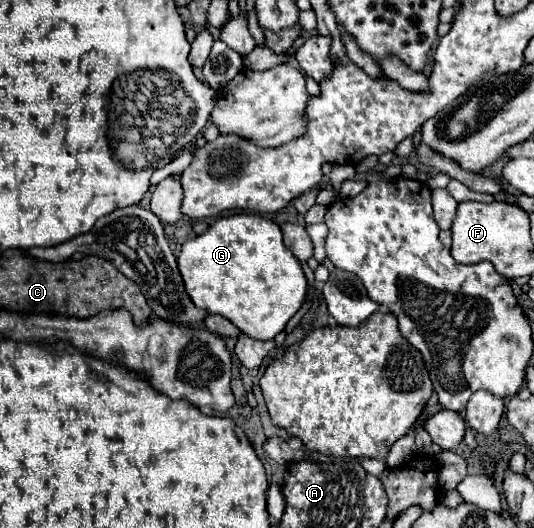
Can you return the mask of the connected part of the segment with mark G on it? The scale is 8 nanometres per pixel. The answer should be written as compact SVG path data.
M234 214L220 218L208 230L184 242L178 270L192 302L208 314L228 318L242 334L272 340L300 310L308 280L300 262L282 242L282 230L260 214Z

